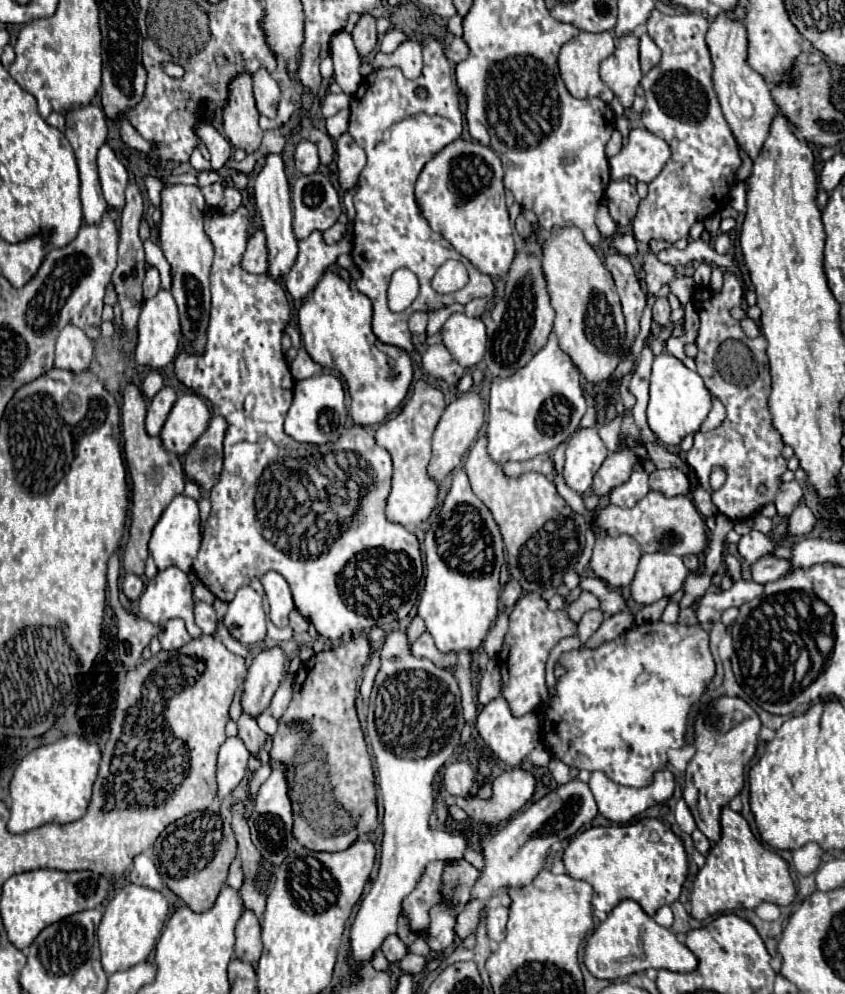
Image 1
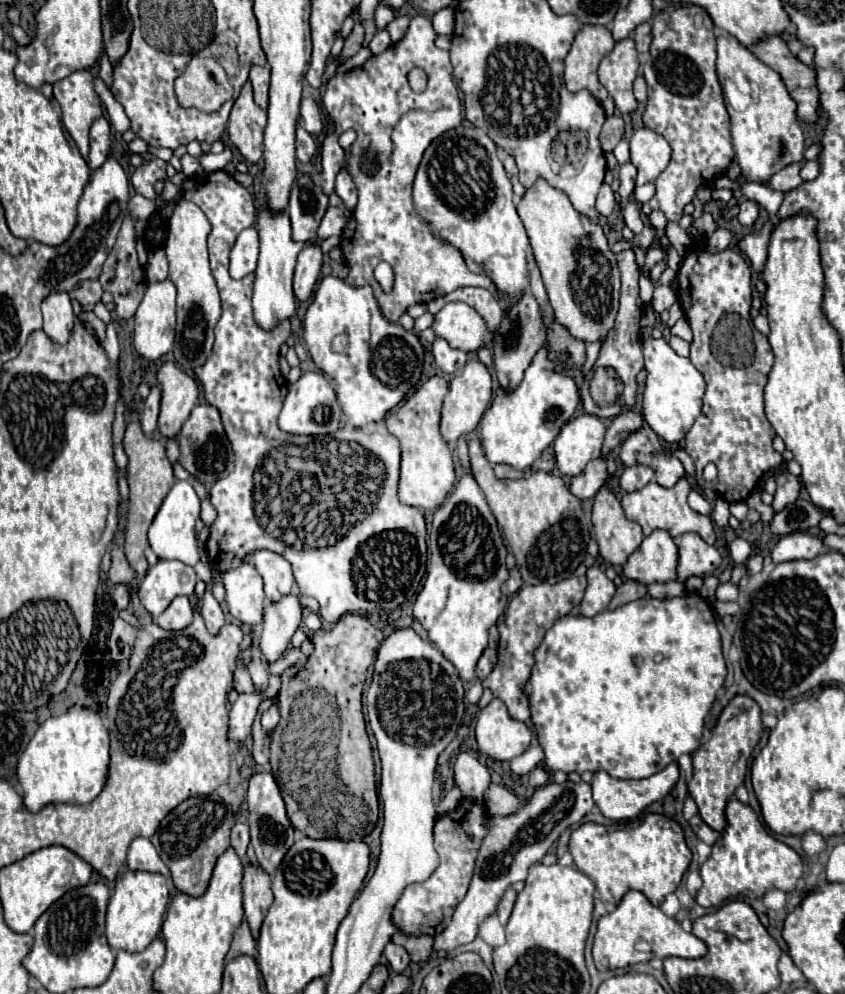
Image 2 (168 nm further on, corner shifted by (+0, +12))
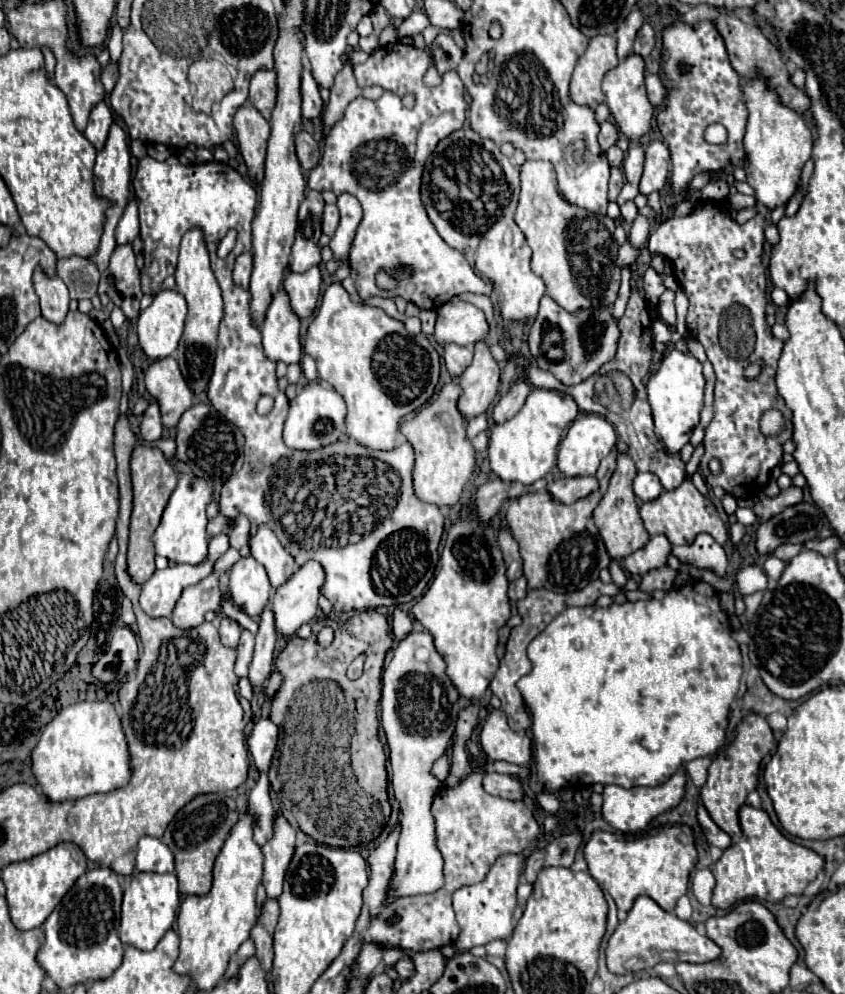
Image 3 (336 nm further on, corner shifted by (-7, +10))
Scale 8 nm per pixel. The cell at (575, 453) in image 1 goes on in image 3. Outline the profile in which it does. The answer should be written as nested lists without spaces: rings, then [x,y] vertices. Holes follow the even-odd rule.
[[[583,413],[579,415],[573,425],[569,427],[565,439],[559,443],[559,455],[557,455],[557,467],[567,477],[583,477],[583,475],[595,475],[599,463],[603,457],[607,457],[615,447],[617,435],[613,425],[595,413]]]

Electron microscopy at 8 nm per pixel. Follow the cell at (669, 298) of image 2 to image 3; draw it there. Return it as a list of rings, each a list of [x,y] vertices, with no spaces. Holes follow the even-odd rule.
[[[665,289],[665,293],[659,299],[659,315],[663,321],[667,321],[667,325],[675,325],[675,291]]]

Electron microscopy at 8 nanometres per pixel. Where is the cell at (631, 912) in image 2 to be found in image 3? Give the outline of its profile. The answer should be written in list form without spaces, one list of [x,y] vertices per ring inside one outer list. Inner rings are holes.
[[[637,897],[633,909],[629,911],[629,917],[619,923],[615,933],[609,939],[607,945],[607,967],[611,973],[635,973],[647,967],[657,965],[661,959],[661,953],[669,951],[671,961],[689,961],[689,963],[707,963],[715,961],[721,955],[721,947],[711,941],[705,935],[699,935],[695,927],[683,919],[679,919],[675,913],[663,911],[651,897]]]

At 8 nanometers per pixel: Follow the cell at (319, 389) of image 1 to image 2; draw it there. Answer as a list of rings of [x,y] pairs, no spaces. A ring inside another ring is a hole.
[[[302,373],[300,379],[288,389],[278,425],[282,431],[292,435],[330,435],[338,429],[340,415],[342,411],[336,401],[334,385],[322,373]]]

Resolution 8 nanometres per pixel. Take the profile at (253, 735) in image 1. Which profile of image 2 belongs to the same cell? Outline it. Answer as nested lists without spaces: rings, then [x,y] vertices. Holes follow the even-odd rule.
[[[238,661],[238,669],[234,673],[234,689],[238,693],[254,693],[256,691],[256,687],[250,679],[250,673],[244,669],[244,665],[240,661]]]

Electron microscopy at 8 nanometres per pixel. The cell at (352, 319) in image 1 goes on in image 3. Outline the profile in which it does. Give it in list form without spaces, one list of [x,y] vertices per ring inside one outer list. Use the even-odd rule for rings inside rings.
[[[333,283],[327,287],[321,299],[321,307],[307,329],[305,353],[317,361],[319,379],[329,383],[345,399],[347,437],[355,439],[359,445],[365,445],[369,449],[381,451],[395,449],[395,439],[399,435],[399,421],[407,413],[413,413],[415,409],[423,407],[431,399],[439,383],[439,367],[441,367],[439,353],[429,343],[429,339],[421,333],[411,339],[401,321],[395,321],[383,309],[355,303],[349,297],[349,293],[341,287],[341,283]]]

